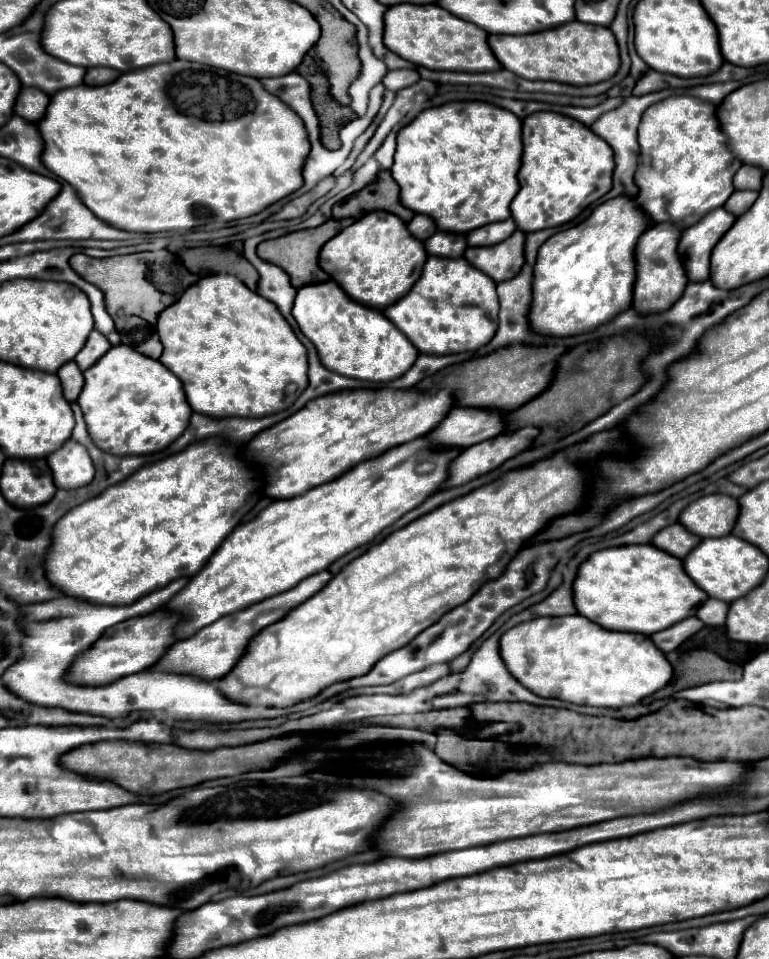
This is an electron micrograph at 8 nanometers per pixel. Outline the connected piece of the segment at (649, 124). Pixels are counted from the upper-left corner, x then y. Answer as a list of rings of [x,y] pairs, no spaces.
[[[674,95],[668,97],[650,109],[644,111],[638,129],[638,145],[640,157],[638,167],[634,173],[634,183],[638,187],[638,203],[652,217],[654,223],[672,223],[678,229],[688,229],[696,225],[704,215],[722,207],[726,199],[734,193],[732,177],[736,169],[740,169],[740,161],[734,159],[732,151],[728,149],[716,119],[716,107],[688,95]]]

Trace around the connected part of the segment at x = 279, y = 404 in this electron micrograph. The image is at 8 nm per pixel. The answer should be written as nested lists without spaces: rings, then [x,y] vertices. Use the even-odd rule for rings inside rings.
[[[208,275],[208,277],[202,277],[198,283],[194,283],[192,287],[188,287],[184,291],[184,295],[180,297],[180,301],[176,301],[176,305],[170,305],[168,309],[164,309],[160,313],[156,329],[158,329],[160,341],[164,345],[164,353],[160,357],[160,363],[166,365],[180,379],[192,411],[196,411],[200,415],[208,415],[208,417],[214,417],[214,419],[224,419],[224,417],[246,417],[246,419],[268,417],[268,415],[274,415],[278,411],[288,409],[304,393],[304,389],[308,387],[308,359],[306,359],[304,345],[298,341],[292,327],[284,321],[284,317],[280,315],[276,305],[272,305],[272,301],[266,301],[258,293],[250,291],[248,287],[244,287],[244,283],[240,279],[236,279],[234,275]]]

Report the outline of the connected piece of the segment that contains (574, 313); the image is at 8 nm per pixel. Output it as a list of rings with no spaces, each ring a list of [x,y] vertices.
[[[628,197],[610,199],[598,205],[588,219],[552,235],[540,249],[534,265],[532,281],[532,301],[528,309],[528,325],[532,333],[544,337],[576,337],[582,333],[592,333],[598,327],[610,323],[618,313],[630,309],[632,305],[632,249],[638,237],[646,229],[646,215],[640,213],[636,201]]]

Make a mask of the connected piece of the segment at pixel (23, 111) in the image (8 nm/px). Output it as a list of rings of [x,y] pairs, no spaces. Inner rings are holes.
[[[22,89],[16,101],[14,113],[24,117],[30,123],[38,123],[46,113],[48,103],[50,103],[50,97],[46,93],[40,93],[40,89]]]

